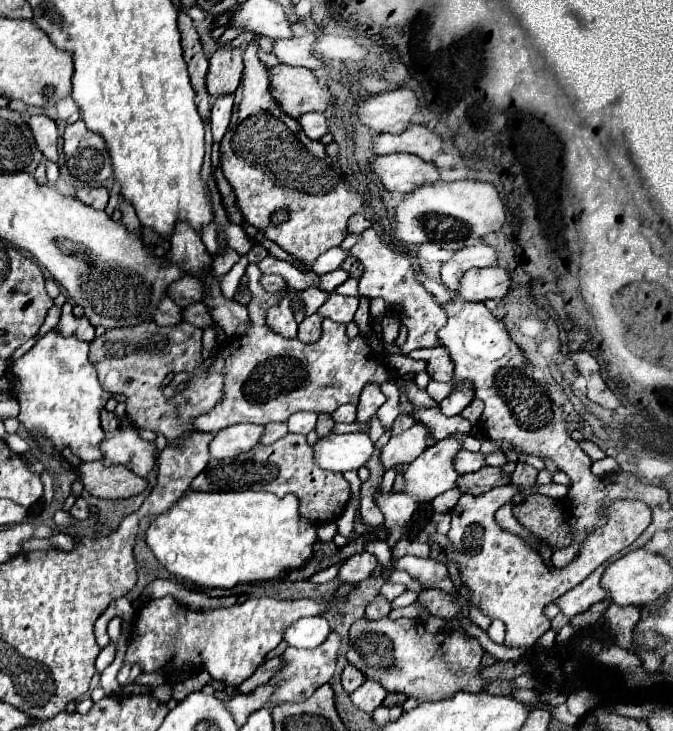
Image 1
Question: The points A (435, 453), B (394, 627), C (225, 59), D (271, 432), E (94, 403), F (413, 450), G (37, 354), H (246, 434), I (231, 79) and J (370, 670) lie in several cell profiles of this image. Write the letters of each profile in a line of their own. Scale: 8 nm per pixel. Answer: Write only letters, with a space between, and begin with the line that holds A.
A
B J
C I
D
E G
F
H

